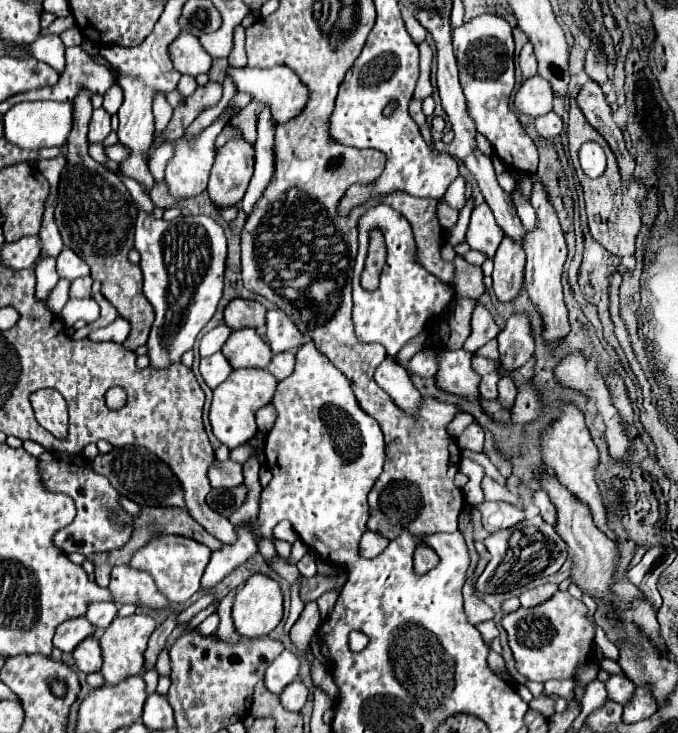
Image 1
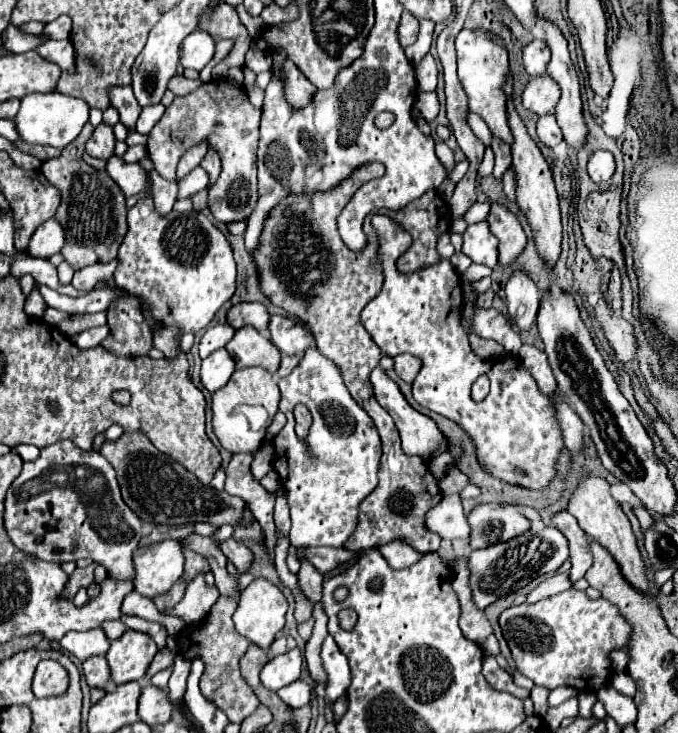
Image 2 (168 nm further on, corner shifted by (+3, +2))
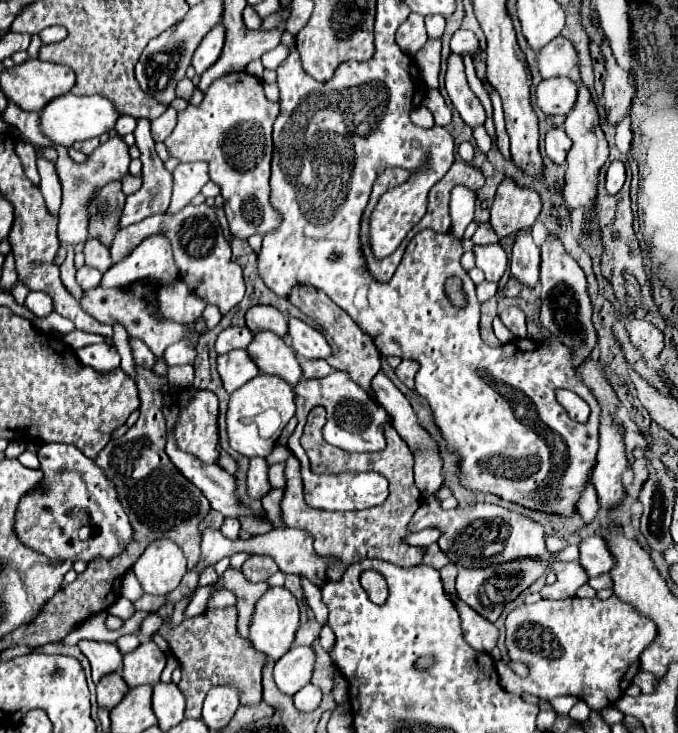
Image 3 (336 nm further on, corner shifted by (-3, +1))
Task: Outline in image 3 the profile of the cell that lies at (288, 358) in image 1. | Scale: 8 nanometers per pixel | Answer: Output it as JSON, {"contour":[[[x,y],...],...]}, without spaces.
{"contour":[[[304,360],[302,372],[304,372],[304,378],[310,380],[310,378],[324,378],[330,372],[334,372],[334,368],[326,360]]]}

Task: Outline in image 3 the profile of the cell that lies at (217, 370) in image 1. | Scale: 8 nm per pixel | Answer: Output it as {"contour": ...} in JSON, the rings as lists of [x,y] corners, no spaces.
{"contour":[[[234,350],[218,356],[218,372],[228,394],[242,388],[248,380],[260,374],[258,366],[254,364],[246,350]]]}

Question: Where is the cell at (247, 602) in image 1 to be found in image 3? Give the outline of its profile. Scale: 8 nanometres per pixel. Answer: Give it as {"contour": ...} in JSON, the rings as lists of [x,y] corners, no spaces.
{"contour":[[[270,588],[270,592],[266,592],[266,596],[262,596],[256,604],[250,624],[250,642],[258,652],[266,654],[272,660],[278,660],[292,648],[298,624],[300,624],[300,610],[296,598],[286,588]]]}

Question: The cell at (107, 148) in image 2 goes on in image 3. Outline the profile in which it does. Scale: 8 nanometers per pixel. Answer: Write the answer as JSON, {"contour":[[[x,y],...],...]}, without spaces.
{"contour":[[[120,136],[110,138],[106,144],[98,146],[82,164],[72,162],[72,158],[68,156],[66,148],[58,144],[56,148],[58,152],[58,160],[54,162],[60,184],[62,184],[62,208],[60,208],[60,222],[58,222],[58,236],[62,240],[62,244],[78,244],[84,242],[88,238],[88,222],[90,222],[90,212],[88,206],[90,202],[96,198],[102,186],[106,186],[108,182],[120,182],[126,174],[128,174],[128,166],[130,166],[130,154],[128,154],[128,146],[124,144],[124,140]]]}

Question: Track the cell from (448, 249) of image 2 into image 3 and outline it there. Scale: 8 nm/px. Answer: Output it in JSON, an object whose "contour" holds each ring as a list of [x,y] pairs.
{"contour":[[[456,186],[452,190],[450,212],[452,212],[452,232],[460,238],[466,226],[474,220],[474,202],[476,196],[466,186]]]}

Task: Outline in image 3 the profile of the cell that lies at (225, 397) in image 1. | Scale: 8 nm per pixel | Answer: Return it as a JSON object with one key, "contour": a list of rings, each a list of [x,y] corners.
{"contour":[[[258,374],[252,378],[246,386],[238,388],[230,396],[226,424],[228,424],[228,438],[230,446],[240,452],[242,456],[254,458],[254,456],[268,456],[280,438],[280,432],[288,424],[288,420],[294,416],[294,392],[292,386],[286,384],[278,376],[270,374]]]}

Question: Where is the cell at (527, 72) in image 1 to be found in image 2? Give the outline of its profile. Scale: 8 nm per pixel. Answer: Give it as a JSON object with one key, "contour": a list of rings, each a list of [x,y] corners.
{"contour":[[[534,39],[530,41],[524,51],[522,51],[522,63],[526,67],[526,73],[536,77],[536,75],[542,75],[546,71],[546,65],[548,65],[548,59],[550,59],[550,51],[546,47],[544,41],[540,39]]]}

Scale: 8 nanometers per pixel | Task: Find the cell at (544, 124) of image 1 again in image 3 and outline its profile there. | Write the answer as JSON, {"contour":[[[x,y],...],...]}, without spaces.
{"contour":[[[552,128],[546,134],[546,154],[554,164],[564,164],[570,146],[572,146],[572,140],[562,128]]]}

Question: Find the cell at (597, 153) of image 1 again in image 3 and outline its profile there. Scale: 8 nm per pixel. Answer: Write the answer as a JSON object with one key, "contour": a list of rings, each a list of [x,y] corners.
{"contour":[[[618,160],[612,162],[608,166],[608,172],[606,172],[606,190],[608,190],[608,194],[616,194],[624,186],[624,180],[626,180],[624,164],[618,162]]]}

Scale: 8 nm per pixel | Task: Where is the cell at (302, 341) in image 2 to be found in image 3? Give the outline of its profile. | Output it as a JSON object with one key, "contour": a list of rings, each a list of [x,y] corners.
{"contour":[[[290,318],[288,326],[290,326],[288,334],[292,336],[292,348],[296,350],[298,356],[306,360],[318,360],[318,358],[328,358],[332,354],[332,348],[326,342],[324,334],[318,332],[316,328],[308,326],[298,318]]]}

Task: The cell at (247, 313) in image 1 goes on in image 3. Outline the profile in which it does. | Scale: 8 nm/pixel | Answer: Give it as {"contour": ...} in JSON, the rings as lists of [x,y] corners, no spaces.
{"contour":[[[252,306],[246,312],[246,326],[256,334],[262,330],[270,330],[278,336],[288,334],[288,316],[282,314],[274,306]]]}

